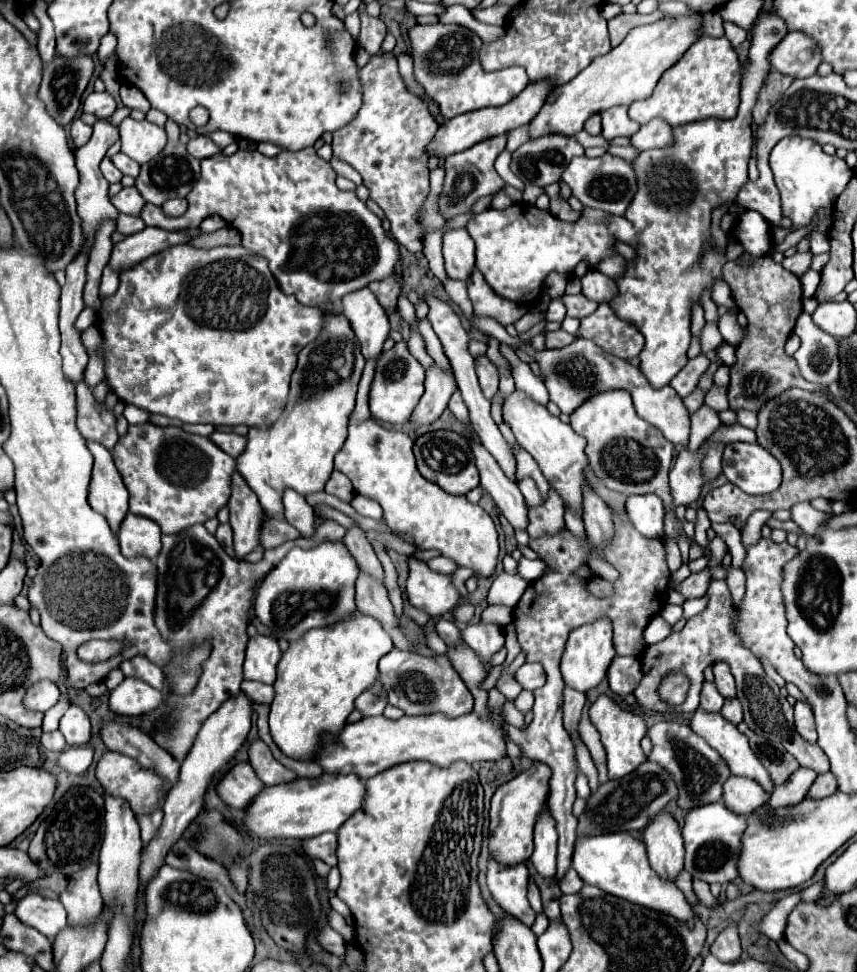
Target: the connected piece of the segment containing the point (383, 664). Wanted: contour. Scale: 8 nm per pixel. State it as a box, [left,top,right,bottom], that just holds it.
[380,649,474,715]

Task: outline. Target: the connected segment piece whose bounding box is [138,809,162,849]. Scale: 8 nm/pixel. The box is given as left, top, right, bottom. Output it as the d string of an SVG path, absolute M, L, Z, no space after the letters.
M152 811L150 815L142 815L138 817L138 825L142 829L142 849L148 847L148 843L156 837L158 829L160 829L160 823L162 823L162 811Z

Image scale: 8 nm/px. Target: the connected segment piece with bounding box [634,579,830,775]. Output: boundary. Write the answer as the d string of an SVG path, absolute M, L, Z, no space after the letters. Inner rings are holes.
M716 579L710 583L708 587L708 607L706 611L702 611L700 615L692 617L686 621L686 625L682 627L682 631L672 633L670 637L666 637L664 641L656 643L656 645L648 645L642 653L642 683L634 689L634 697L636 703L644 709L656 711L656 713L692 713L694 707L698 707L698 699L700 699L700 689L704 683L704 669L708 665L714 665L718 661L726 661L732 669L732 675L736 679L736 687L738 687L738 699L742 703L744 709L744 721L748 723L748 727L766 737L766 739L774 739L780 741L786 751L790 755L794 755L794 759L800 763L800 767L812 769L818 775L828 773L830 771L830 763L826 759L826 753L812 743L806 743L796 727L794 727L794 711L792 705L786 701L786 697L780 697L780 687L764 673L758 657L754 657L754 653L742 645L738 633L734 631L734 617L736 617L736 607L734 601L730 597L728 585L722 579ZM670 671L684 671L690 677L690 691L688 697L682 705L672 707L666 705L656 689L660 685L660 681L670 673Z

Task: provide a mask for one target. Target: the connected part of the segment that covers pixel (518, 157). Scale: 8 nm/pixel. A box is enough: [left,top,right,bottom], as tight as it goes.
[510,133,584,187]

